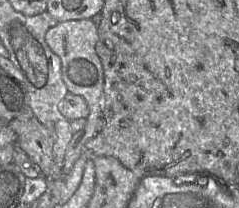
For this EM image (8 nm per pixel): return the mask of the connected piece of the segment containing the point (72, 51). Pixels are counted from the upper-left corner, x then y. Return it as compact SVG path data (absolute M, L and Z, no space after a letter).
M91 19L58 22L46 32L45 41L61 60L62 78L68 91L83 97L89 107L84 128L73 133L67 146L63 165L64 176L71 171L76 160L84 152L86 142L95 137L103 126L104 71L95 49L98 26Z

